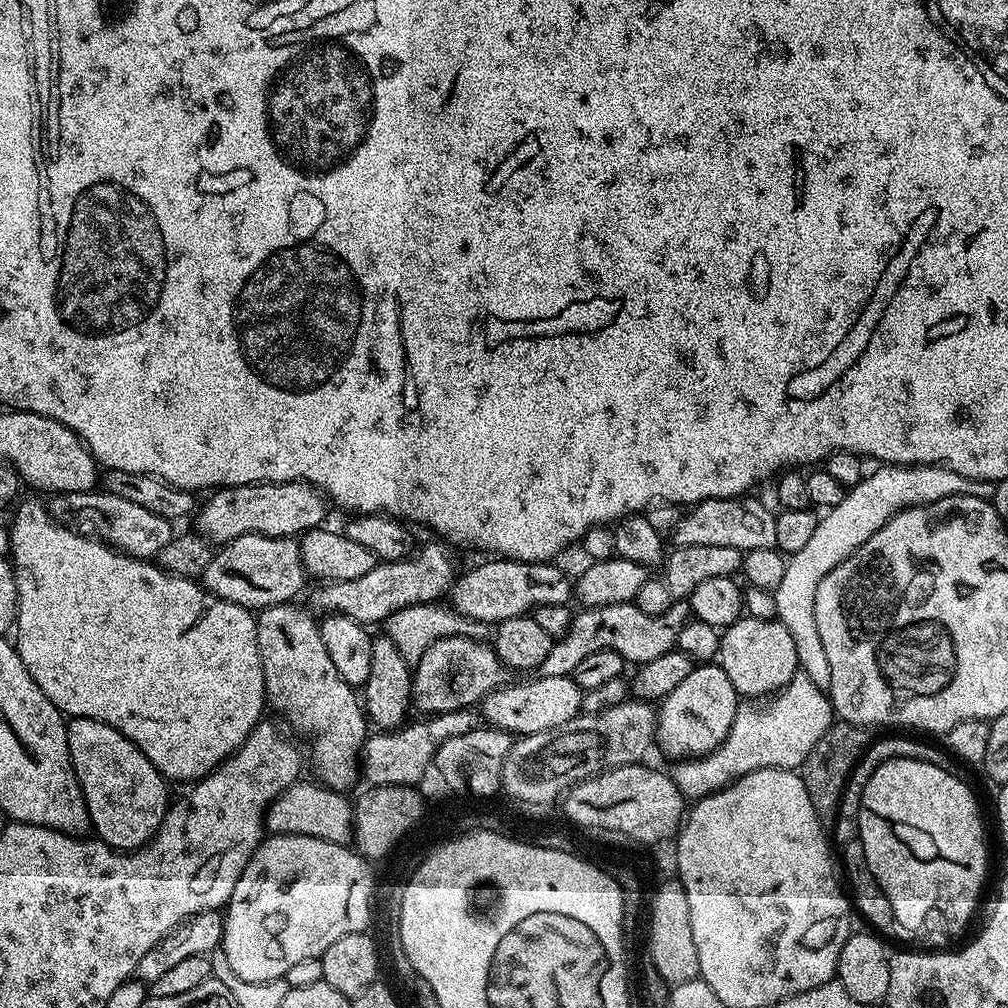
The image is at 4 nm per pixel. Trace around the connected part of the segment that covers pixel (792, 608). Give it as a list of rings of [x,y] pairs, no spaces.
[[[885,464],[869,471],[852,488],[845,491],[837,505],[829,507],[820,516],[814,535],[808,539],[806,547],[787,557],[786,574],[778,582],[776,591],[776,619],[790,630],[794,638],[796,663],[801,673],[811,676],[819,688],[830,686],[830,666],[826,662],[826,650],[822,650],[822,638],[818,638],[818,626],[814,622],[814,594],[818,582],[834,566],[838,566],[847,556],[851,556],[871,538],[890,518],[906,508],[917,504],[932,504],[947,496],[977,496],[992,500],[994,488],[987,480],[966,478],[942,464]]]

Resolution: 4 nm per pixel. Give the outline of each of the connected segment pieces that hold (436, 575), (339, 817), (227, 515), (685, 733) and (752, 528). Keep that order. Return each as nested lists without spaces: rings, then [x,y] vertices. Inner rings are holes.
[[[440,544],[426,545],[417,556],[412,554],[403,560],[378,562],[374,570],[362,574],[362,578],[350,578],[350,582],[334,580],[325,583],[317,587],[320,589],[313,594],[312,600],[321,608],[321,613],[349,616],[365,626],[379,625],[390,614],[406,606],[439,601],[439,596],[451,589],[454,579],[452,556],[447,552],[449,549]]]
[[[319,782],[291,784],[269,806],[266,813],[266,828],[269,833],[286,836],[309,836],[322,838],[322,842],[351,845],[354,840],[354,804],[347,800],[343,791],[326,788]]]
[[[291,480],[281,484],[238,484],[225,486],[213,491],[208,501],[199,505],[195,513],[195,527],[201,536],[207,536],[217,545],[223,546],[228,541],[246,534],[263,536],[299,537],[312,528],[319,528],[325,523],[325,497],[321,489],[303,480]]]
[[[704,662],[693,667],[690,674],[675,690],[670,690],[670,694],[665,696],[658,704],[658,715],[656,718],[656,738],[655,747],[661,748],[672,758],[699,758],[708,756],[730,734],[730,726],[734,722],[734,714],[738,707],[738,697],[730,678],[726,678],[726,670],[722,670],[719,663]]]
[[[745,494],[742,496],[731,496],[730,498],[714,498],[704,500],[701,504],[693,504],[681,515],[679,522],[670,533],[673,545],[685,548],[686,546],[734,546],[741,553],[759,548],[776,548],[774,538],[774,522],[776,517],[773,509],[768,509],[760,500],[755,500],[755,495]]]

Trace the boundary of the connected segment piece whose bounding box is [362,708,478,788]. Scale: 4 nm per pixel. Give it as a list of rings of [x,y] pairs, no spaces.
[[[458,708],[454,712],[441,712],[433,715],[425,724],[405,723],[403,728],[397,730],[380,730],[375,734],[369,735],[364,741],[364,751],[362,753],[362,776],[369,781],[369,785],[381,788],[382,786],[416,786],[419,780],[433,767],[436,751],[446,738],[454,738],[458,734],[466,734],[472,728],[477,727],[478,716],[475,711]]]

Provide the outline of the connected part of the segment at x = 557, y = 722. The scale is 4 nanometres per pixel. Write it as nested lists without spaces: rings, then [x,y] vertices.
[[[541,676],[536,680],[526,678],[522,684],[505,683],[496,688],[480,701],[478,712],[484,716],[493,728],[500,728],[503,732],[511,732],[513,737],[519,738],[538,734],[542,730],[550,730],[565,724],[567,720],[574,720],[582,712],[582,698],[584,692],[571,676]]]

